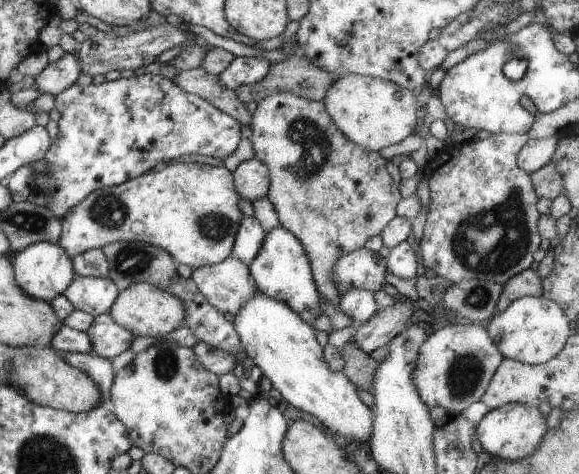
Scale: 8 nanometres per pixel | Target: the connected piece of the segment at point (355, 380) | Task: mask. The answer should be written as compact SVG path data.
M352 340L346 342L340 353L344 356L344 374L358 389L371 391L378 362L363 352Z

